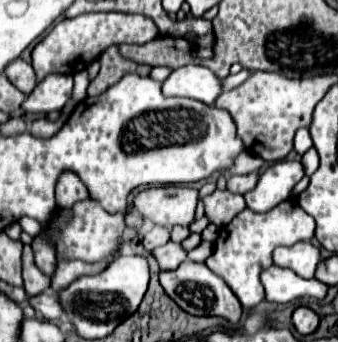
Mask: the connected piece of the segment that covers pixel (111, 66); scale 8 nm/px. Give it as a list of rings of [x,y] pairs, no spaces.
[[[112,46],[110,50],[104,50],[98,58],[100,62],[100,72],[98,76],[90,82],[88,86],[88,96],[98,96],[102,94],[106,88],[110,88],[112,84],[116,84],[122,76],[126,74],[138,74],[138,76],[148,76],[150,66],[146,64],[136,64],[132,60],[120,58],[118,48]]]

